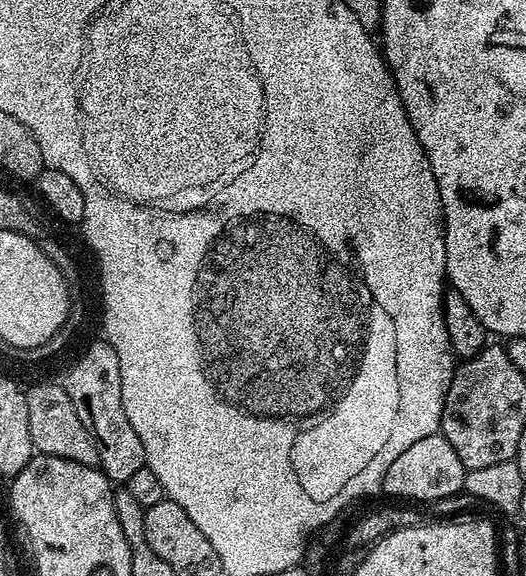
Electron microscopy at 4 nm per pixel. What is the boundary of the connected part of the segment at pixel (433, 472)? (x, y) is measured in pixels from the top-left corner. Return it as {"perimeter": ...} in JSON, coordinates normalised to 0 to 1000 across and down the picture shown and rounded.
{"perimeter":[[[837,752],[819,759],[804,759],[804,766],[789,766],[736,814],[728,840],[730,858],[749,859],[749,868],[795,866],[800,873],[823,873],[829,866],[854,866],[859,859],[876,859],[884,844],[884,809],[880,800],[857,780],[857,766],[850,766]]]}

